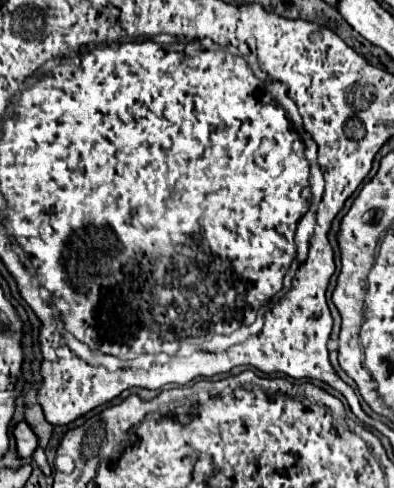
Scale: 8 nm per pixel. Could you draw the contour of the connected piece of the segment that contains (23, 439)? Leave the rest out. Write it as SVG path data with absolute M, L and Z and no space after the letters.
M19 422L15 426L15 440L17 440L19 456L31 456L39 448L39 438L27 422Z

